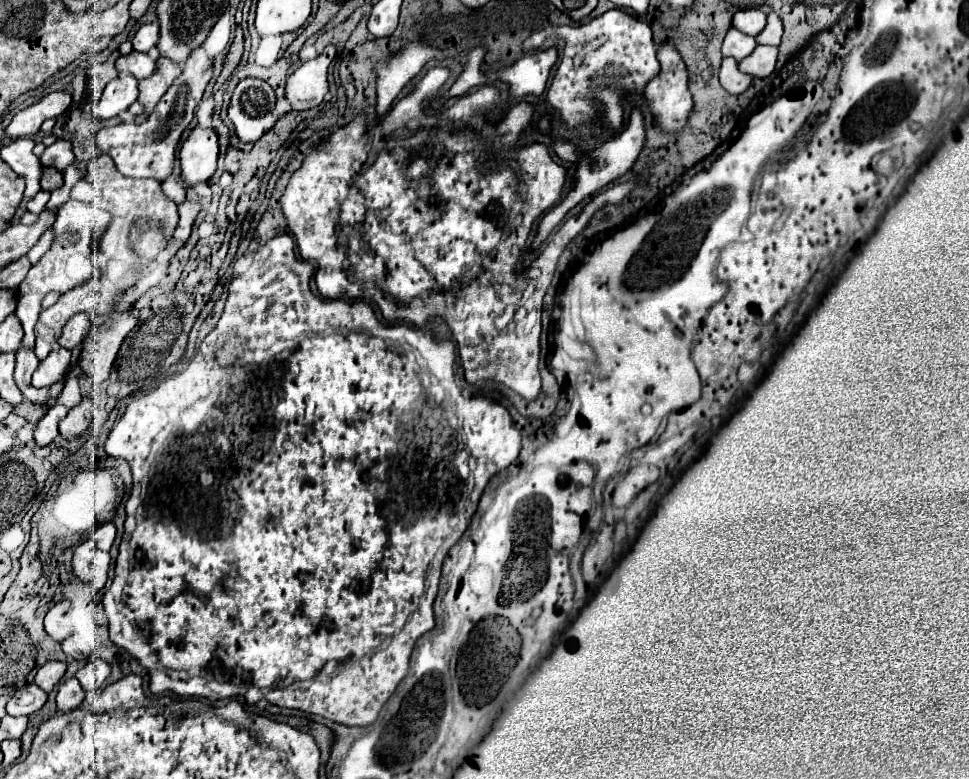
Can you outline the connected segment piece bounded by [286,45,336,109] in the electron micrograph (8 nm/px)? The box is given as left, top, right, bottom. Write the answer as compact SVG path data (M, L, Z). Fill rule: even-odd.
M328 45L316 59L300 65L286 83L286 97L292 103L292 109L310 109L322 103L328 93L328 67L336 57L336 47Z

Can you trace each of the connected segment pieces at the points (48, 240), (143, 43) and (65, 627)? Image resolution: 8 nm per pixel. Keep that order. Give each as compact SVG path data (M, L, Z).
M52 227L44 231L44 235L40 237L40 241L38 241L38 243L32 247L32 251L28 253L28 259L32 261L32 265L34 265L34 263L36 263L52 245L54 245L54 237L56 237L56 233L54 233Z
M158 23L142 25L142 27L138 29L138 33L134 35L134 39L132 39L134 51L148 53L148 51L158 43L158 37L160 37L160 25L158 25Z
M62 601L62 603L56 603L44 619L46 633L54 641L64 641L68 635L72 635L72 623L70 623L68 611L70 611L70 601Z

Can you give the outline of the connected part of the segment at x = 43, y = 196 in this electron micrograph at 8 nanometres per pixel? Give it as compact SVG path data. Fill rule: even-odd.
M38 191L30 201L28 201L28 211L32 211L32 213L36 213L36 215L40 215L44 209L46 209L46 203L48 203L48 199L50 199L50 193L48 191Z

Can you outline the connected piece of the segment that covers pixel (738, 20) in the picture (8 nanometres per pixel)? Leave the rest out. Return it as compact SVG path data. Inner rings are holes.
M740 9L734 15L732 25L738 31L744 31L746 35L756 37L766 27L766 13L762 13L760 9Z

